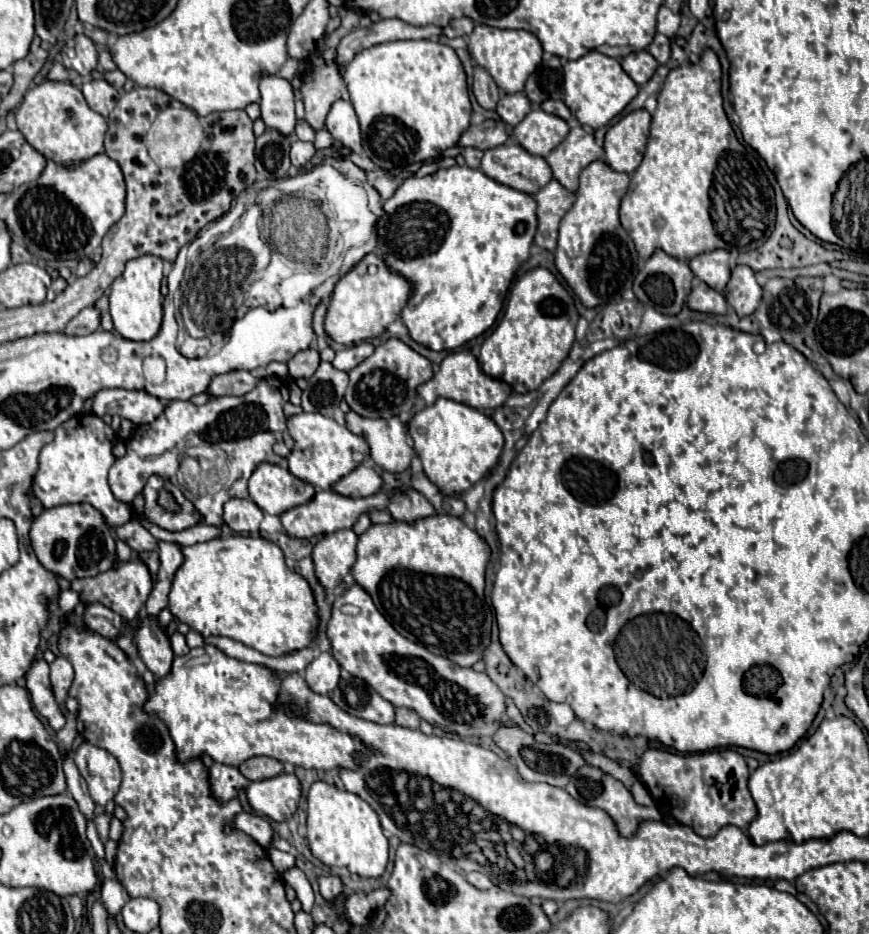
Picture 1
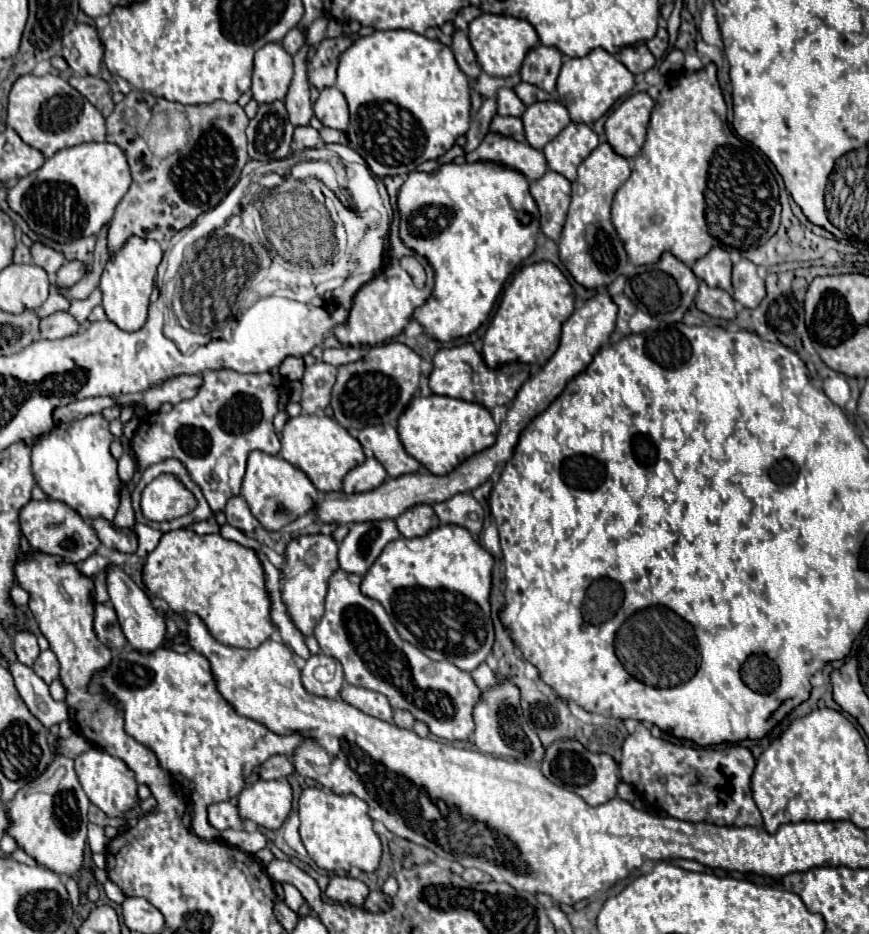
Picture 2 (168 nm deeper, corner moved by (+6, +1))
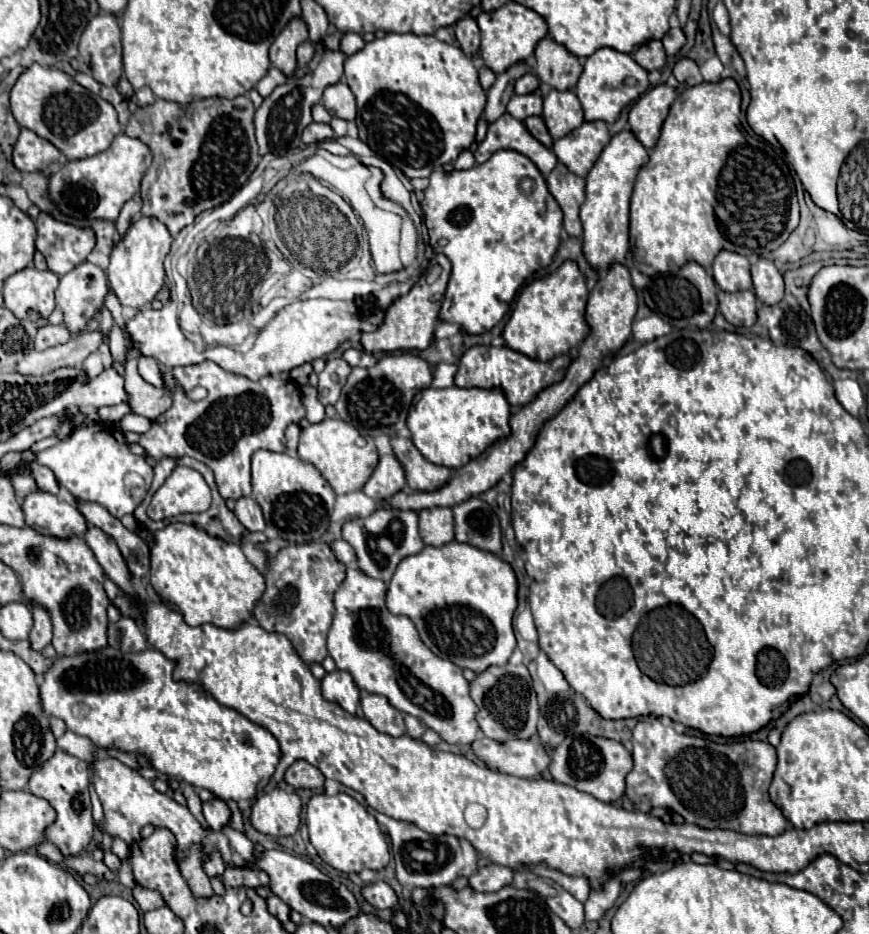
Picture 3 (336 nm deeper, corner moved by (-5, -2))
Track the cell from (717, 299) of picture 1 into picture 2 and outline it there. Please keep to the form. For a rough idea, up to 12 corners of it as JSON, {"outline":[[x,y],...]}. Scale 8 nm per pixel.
{"outline":[[700,282],[696,308],[712,318],[734,320],[732,296]]}

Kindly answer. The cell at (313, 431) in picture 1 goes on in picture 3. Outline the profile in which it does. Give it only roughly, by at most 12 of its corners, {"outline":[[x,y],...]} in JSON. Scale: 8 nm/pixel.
{"outline":[[343,419],[301,431],[301,461],[337,495],[359,491],[377,467],[373,439]]}

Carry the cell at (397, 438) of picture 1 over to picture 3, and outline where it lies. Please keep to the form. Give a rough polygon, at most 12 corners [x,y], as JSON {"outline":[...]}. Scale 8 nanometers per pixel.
{"outline":[[395,435],[391,447],[405,467],[411,491],[431,491],[451,475],[427,461],[411,439]]}

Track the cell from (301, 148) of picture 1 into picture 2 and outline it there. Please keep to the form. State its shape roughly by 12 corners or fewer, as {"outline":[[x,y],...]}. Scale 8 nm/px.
{"outline":[[312,126],[294,130],[292,152],[320,146],[320,134]]}

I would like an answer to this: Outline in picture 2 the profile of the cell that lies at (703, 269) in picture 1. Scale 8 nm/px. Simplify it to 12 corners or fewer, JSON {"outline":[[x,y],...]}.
{"outline":[[722,246],[692,266],[710,288],[732,292],[732,262]]}

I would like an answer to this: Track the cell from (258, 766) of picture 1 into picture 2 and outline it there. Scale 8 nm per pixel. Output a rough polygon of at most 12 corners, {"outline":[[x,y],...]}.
{"outline":[[272,756],[260,766],[262,780],[278,780],[296,772],[286,756]]}

